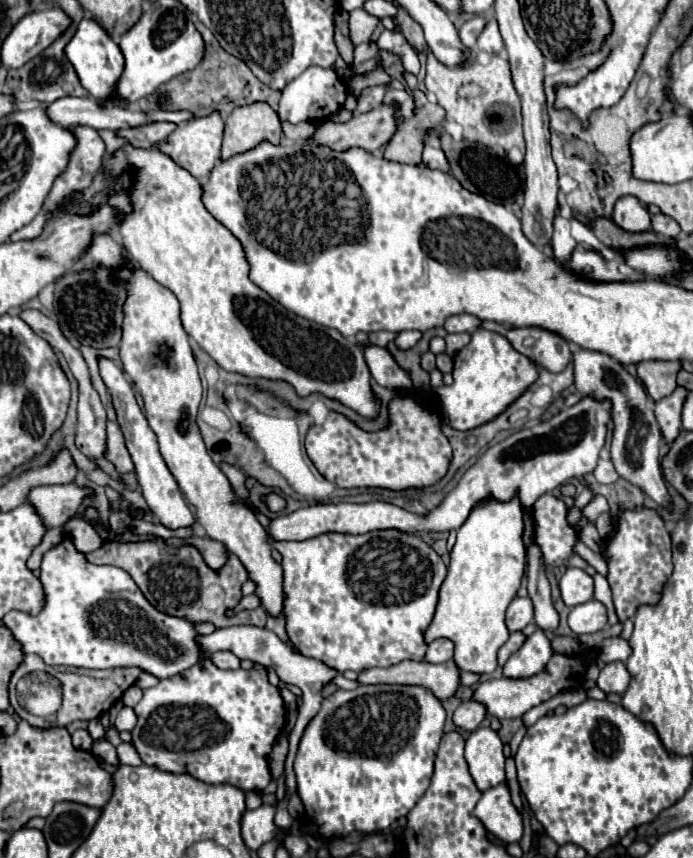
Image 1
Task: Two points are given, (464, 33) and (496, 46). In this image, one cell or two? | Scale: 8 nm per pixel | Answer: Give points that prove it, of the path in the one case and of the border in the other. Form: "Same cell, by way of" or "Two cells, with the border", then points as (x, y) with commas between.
Two cells, with the border (476, 50), (476, 41), (479, 37), (479, 34), (483, 31), (483, 28), (485, 27), (486, 19)

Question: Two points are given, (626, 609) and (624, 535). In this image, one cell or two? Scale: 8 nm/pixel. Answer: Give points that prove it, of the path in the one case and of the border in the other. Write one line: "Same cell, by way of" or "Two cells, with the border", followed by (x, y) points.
Same cell, by way of (630, 608), (623, 584), (630, 570)

